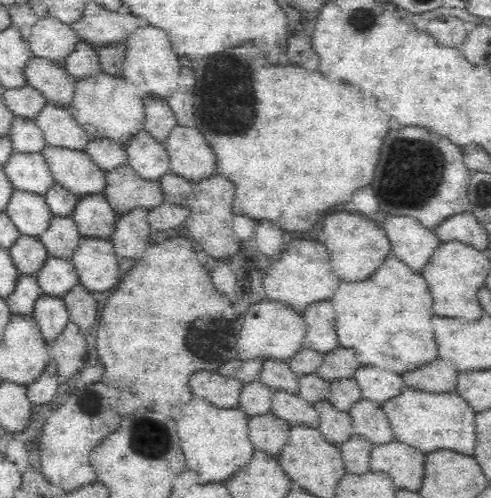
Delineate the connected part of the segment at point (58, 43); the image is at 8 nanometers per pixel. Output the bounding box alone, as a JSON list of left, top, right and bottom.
[27,18,79,61]

